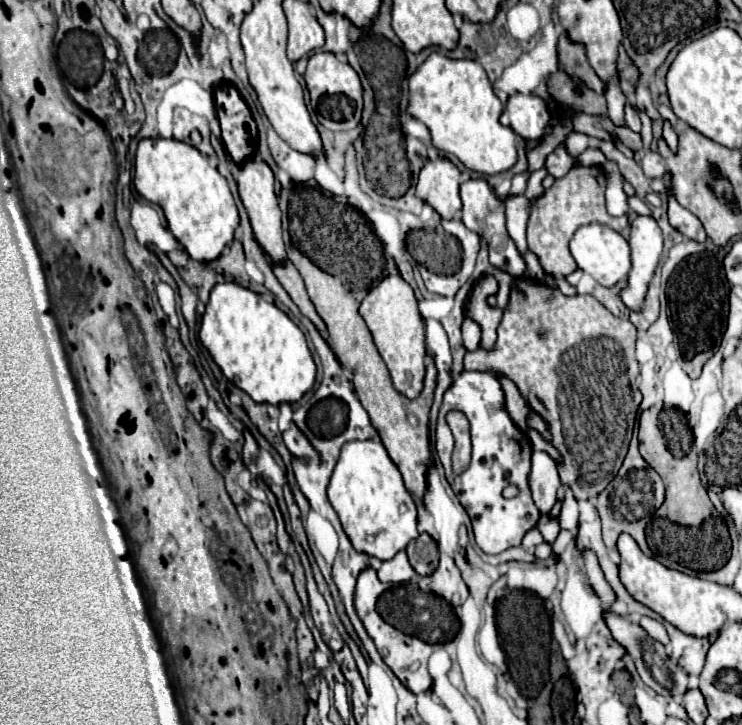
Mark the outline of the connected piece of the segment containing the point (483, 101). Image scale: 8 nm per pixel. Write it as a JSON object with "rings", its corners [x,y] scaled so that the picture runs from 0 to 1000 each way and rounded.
{"rings":[[[582,73],[558,103],[550,109],[553,114],[553,145],[550,156],[569,167],[580,183],[582,183],[582,200],[593,208],[615,214],[628,233],[650,241],[671,241],[682,239],[690,233],[698,222],[698,208],[695,208],[695,183],[674,172],[674,159],[677,159],[677,142],[663,126],[663,114],[655,106],[655,98],[633,81],[604,81],[593,73]]]}

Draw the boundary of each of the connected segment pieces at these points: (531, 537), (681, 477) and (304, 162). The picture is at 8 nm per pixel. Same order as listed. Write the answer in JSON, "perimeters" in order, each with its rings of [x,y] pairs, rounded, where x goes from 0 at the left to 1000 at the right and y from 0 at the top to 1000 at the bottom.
{"perimeters":[[[[720,727],[717,732],[712,732],[709,735],[709,741],[706,741],[706,746],[704,746],[704,754],[709,757],[709,760],[720,760],[720,754],[722,752],[728,752],[733,743],[730,743],[730,738],[728,738],[728,732]]],[[[879,561],[873,567],[865,567],[860,606],[863,606],[863,628],[892,658],[892,663],[898,669],[898,691],[884,705],[884,710],[898,713],[898,716],[903,716],[903,719],[908,719],[914,724],[946,724],[949,716],[957,713],[962,697],[954,688],[954,677],[943,666],[941,647],[938,647],[938,633],[930,633],[930,630],[908,633],[906,625],[900,622],[898,608],[892,603],[892,592],[887,586],[887,564]]],[[[358,167],[361,175],[361,200],[367,208],[367,217],[372,219],[375,230],[388,236],[391,244],[402,252],[412,252],[423,244],[423,230],[426,230],[426,219],[420,214],[410,214],[399,206],[394,206],[388,197],[383,197],[383,192],[377,192],[377,186],[372,186],[372,181],[367,178],[367,172]]]]}

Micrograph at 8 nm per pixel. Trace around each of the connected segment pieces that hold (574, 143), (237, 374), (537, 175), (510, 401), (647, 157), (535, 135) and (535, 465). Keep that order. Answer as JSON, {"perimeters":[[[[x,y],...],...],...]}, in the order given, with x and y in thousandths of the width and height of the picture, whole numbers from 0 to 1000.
{"perimeters":[[[[771,181],[771,183],[763,189],[760,200],[765,203],[765,208],[768,208],[768,214],[771,214],[771,217],[779,217],[790,203],[795,203],[795,189],[792,189],[790,183]]],[[[296,390],[286,399],[270,448],[270,468],[275,470],[275,479],[283,484],[291,503],[299,509],[302,520],[313,526],[318,534],[323,534],[329,542],[334,542],[345,556],[396,556],[407,550],[407,545],[418,539],[423,531],[426,503],[412,476],[410,459],[369,418],[356,415],[348,404],[326,393]]],[[[728,233],[728,236],[720,236],[716,239],[712,250],[712,258],[706,266],[713,276],[718,277],[733,266],[735,261],[728,255],[728,250],[730,250],[733,244],[736,244],[736,233]]],[[[671,517],[679,545],[682,545],[682,567],[687,570],[690,581],[709,597],[709,575],[714,570],[714,561],[709,556],[709,550],[701,545],[698,534],[690,528],[690,523],[685,523],[682,517]]],[[[873,208],[865,217],[865,236],[873,247],[892,244],[898,239],[898,219],[884,208]]],[[[693,128],[677,159],[679,174],[693,178],[709,194],[728,194],[744,181],[744,153],[725,131]]],[[[733,622],[717,625],[714,674],[717,674],[720,694],[730,708],[744,705],[744,699],[749,694],[752,672],[755,672],[755,658],[752,658],[752,644],[749,644],[747,633]]]]}

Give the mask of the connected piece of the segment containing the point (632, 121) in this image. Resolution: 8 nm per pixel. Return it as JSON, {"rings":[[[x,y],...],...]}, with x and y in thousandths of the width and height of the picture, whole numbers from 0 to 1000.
{"rings":[[[846,142],[846,148],[841,148],[841,167],[844,167],[844,175],[849,175],[852,181],[863,181],[863,161],[860,161],[860,153]]]}

